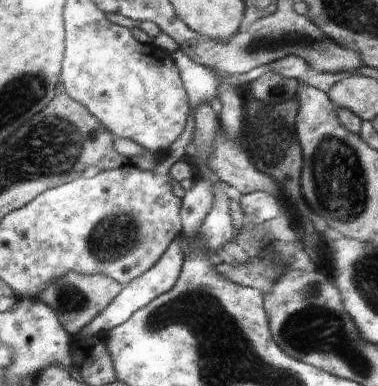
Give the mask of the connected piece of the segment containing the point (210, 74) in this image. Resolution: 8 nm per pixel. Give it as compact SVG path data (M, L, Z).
M180 48L171 53L179 66L187 98L189 99L190 117L194 117L195 109L204 102L216 98L217 85L220 79L212 69L191 60Z

